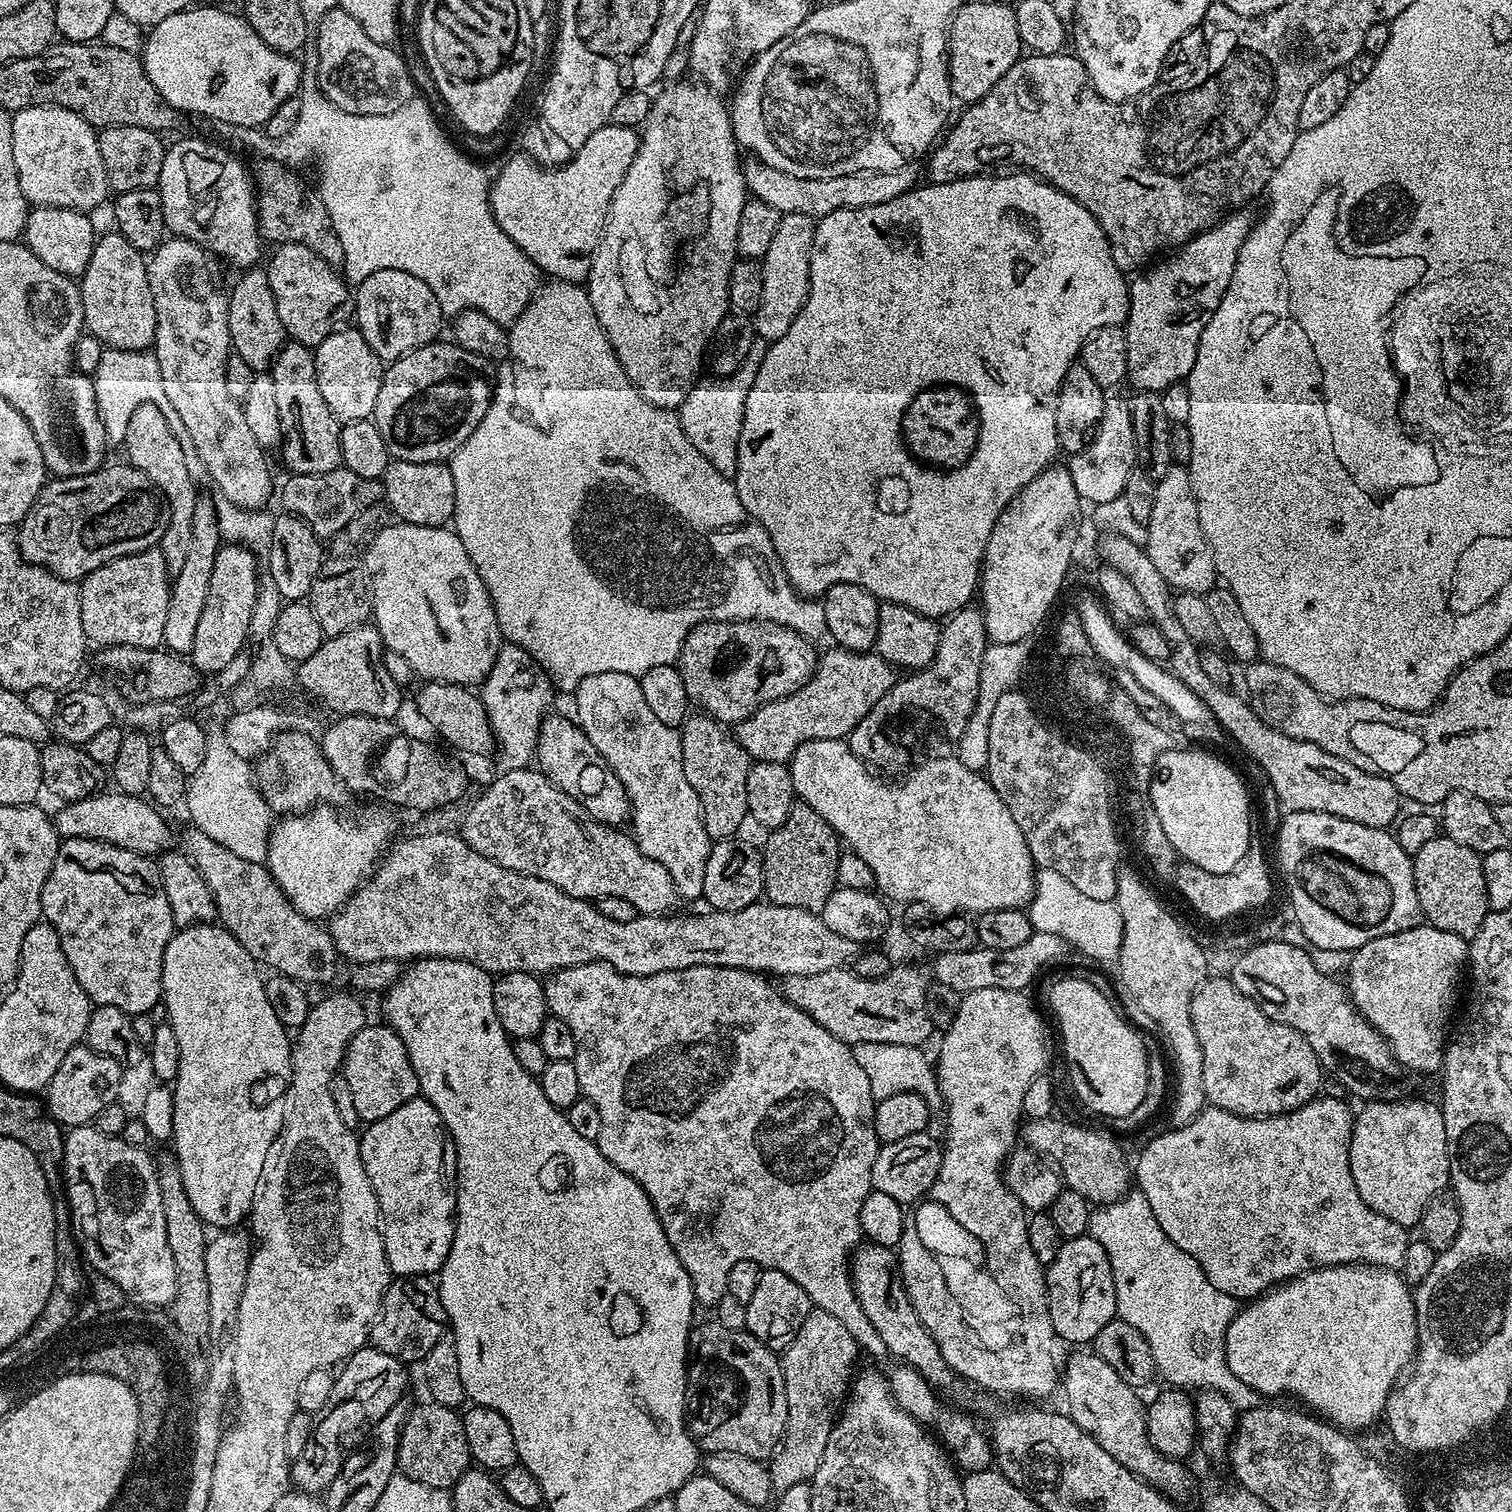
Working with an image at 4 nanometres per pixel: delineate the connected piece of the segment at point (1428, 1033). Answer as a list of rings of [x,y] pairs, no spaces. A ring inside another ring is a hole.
[[[1421,923],[1419,928],[1411,928],[1410,930],[1402,930],[1393,936],[1383,936],[1382,938],[1374,938],[1370,942],[1366,942],[1362,947],[1357,948],[1351,953],[1350,960],[1352,965],[1348,968],[1348,980],[1346,979],[1346,991],[1352,1005],[1357,1008],[1366,1019],[1368,1019],[1374,1027],[1384,1035],[1384,1040],[1390,1046],[1390,1050],[1394,1054],[1394,1058],[1399,1062],[1401,1069],[1412,1072],[1436,1072],[1441,1071],[1444,1062],[1444,1049],[1446,1047],[1446,1032],[1444,1036],[1444,1023],[1452,1016],[1452,1007],[1456,1004],[1456,991],[1460,988],[1460,971],[1465,971],[1468,962],[1468,945],[1469,941],[1458,934],[1450,934],[1450,930],[1438,930],[1431,924]]]

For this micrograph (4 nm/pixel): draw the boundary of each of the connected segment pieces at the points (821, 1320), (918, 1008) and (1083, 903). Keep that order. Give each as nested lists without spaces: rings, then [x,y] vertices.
[[[813,1307],[798,1334],[794,1334],[794,1342],[783,1349],[780,1369],[786,1386],[788,1430],[768,1464],[773,1489],[807,1484],[818,1466],[822,1466],[826,1442],[830,1442],[830,1434],[840,1419],[857,1371],[856,1355],[858,1349],[850,1330],[846,1330],[834,1314],[826,1314],[826,1310],[817,1307]]]
[[[897,963],[882,978],[862,978],[847,967],[822,970],[822,974],[785,976],[782,980],[784,997],[798,1010],[810,1014],[818,1026],[826,1026],[834,1038],[855,1046],[866,1042],[924,1046],[934,1033],[934,1025],[926,998],[929,977],[912,964]]]
[[[1042,868],[1036,874],[1036,891],[1032,893],[1030,903],[1026,908],[1033,929],[1046,934],[1058,934],[1068,941],[1084,956],[1092,960],[1115,961],[1120,955],[1124,923],[1122,914],[1115,902],[1097,902],[1096,899],[1082,894],[1071,882],[1066,882],[1062,874],[1049,868]]]

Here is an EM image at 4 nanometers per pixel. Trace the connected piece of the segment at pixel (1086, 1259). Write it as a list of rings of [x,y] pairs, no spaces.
[[[1090,1235],[1069,1236],[1063,1241],[1054,1262],[1046,1266],[1044,1281],[1048,1287],[1048,1305],[1050,1306],[1050,1322],[1054,1322],[1054,1330],[1061,1341],[1068,1340],[1072,1346],[1088,1346],[1095,1341],[1098,1330],[1106,1326],[1106,1322],[1117,1319],[1116,1295],[1114,1294],[1114,1274],[1110,1270],[1110,1258],[1106,1258],[1106,1250],[1102,1250],[1094,1237]]]

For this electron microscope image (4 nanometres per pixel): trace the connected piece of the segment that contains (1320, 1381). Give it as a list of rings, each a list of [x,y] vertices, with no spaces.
[[[1339,1264],[1333,1268],[1315,1268],[1309,1272],[1303,1272],[1301,1276],[1296,1276],[1293,1280],[1285,1280],[1284,1283],[1265,1292],[1263,1296],[1257,1296],[1255,1300],[1245,1303],[1237,1311],[1226,1330],[1224,1339],[1226,1362],[1230,1366],[1234,1378],[1240,1380],[1245,1389],[1251,1390],[1261,1397],[1263,1395],[1264,1398],[1296,1395],[1302,1403],[1309,1404],[1309,1406],[1304,1406],[1333,1425],[1341,1426],[1346,1430],[1368,1428],[1379,1416],[1381,1419],[1385,1415],[1389,1392],[1397,1387],[1398,1381],[1405,1375],[1406,1369],[1413,1363],[1416,1355],[1416,1307],[1412,1301],[1413,1295],[1413,1289],[1404,1283],[1404,1278],[1399,1271],[1380,1268],[1377,1264]]]

